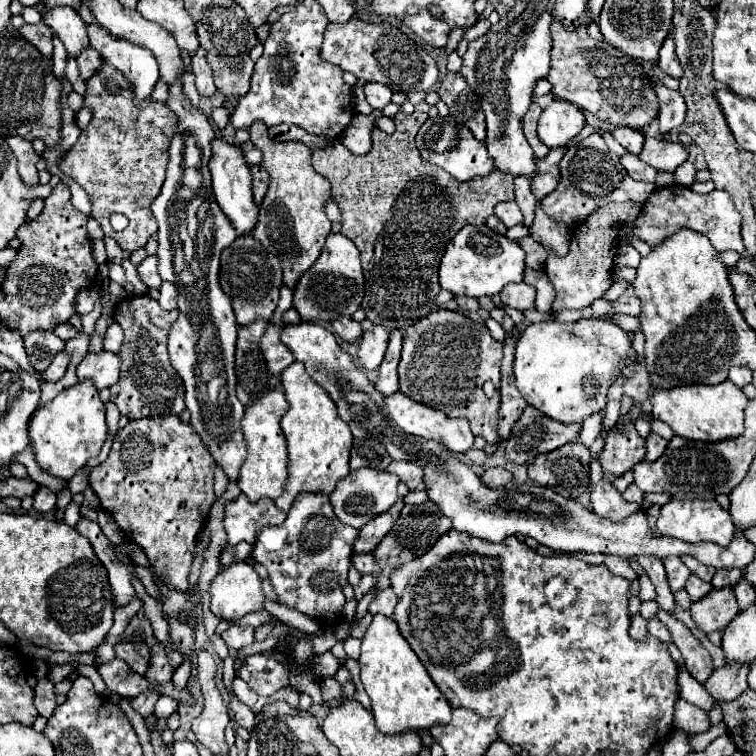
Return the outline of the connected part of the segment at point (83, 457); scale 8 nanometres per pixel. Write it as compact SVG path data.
M85 379L83 383L61 391L45 407L37 409L29 423L29 437L41 469L53 477L69 481L89 459L99 455L103 443L107 441L105 403L99 399L95 383Z

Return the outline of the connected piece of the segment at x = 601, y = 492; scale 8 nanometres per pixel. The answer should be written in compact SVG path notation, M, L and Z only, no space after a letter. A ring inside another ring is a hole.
M603 479L591 491L591 505L597 515L601 515L613 523L621 523L629 515L633 515L641 509L639 503L627 503L621 497L621 493L611 483L607 483Z

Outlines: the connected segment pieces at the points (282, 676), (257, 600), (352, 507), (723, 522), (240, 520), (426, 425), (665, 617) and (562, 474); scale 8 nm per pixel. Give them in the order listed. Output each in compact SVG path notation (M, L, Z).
M265 655L247 657L237 677L241 677L261 697L269 697L271 693L289 687L289 669Z
M233 563L227 569L221 569L217 577L211 581L211 613L223 621L237 621L247 613L255 613L263 609L265 595L261 591L261 577L249 563Z
M357 469L357 471L351 471L345 479L341 479L337 483L337 487L329 495L329 499L331 499L335 515L339 517L341 523L351 525L355 529L361 529L367 521L371 521L379 513L391 509L399 500L409 505L420 505L428 500L425 491L410 492L404 498L400 498L399 493L397 493L397 483L399 483L399 479L393 473L377 471L377 469Z
M685 499L685 501L669 501L661 507L661 515L655 521L659 535L681 539L689 545L697 545L703 541L715 543L719 547L727 547L733 541L735 527L729 519L729 513L715 499Z
M239 495L237 499L229 501L225 507L225 531L229 545L237 545L241 541L255 543L257 533L263 527L281 525L285 521L285 513L275 507L271 499L259 499L251 503L247 495Z
M401 391L385 397L385 403L387 403L387 409L389 409L391 421L403 433L425 437L425 439L439 439L445 445L445 449L449 449L452 453L465 453L467 449L473 447L475 437L471 437L471 429L469 429L469 423L465 423L465 419L447 419L443 411L437 411L437 409L431 409L423 403L417 403L413 399L405 397Z
M659 609L657 619L669 629L673 643L677 645L677 649L683 655L685 661L685 669L699 681L705 683L713 671L713 663L711 663L711 655L707 653L707 649L693 637L693 633L681 623L677 621L673 615L669 615L667 611Z
M567 443L557 451L537 455L527 467L529 477L567 499L575 499L589 487L591 451L583 443Z

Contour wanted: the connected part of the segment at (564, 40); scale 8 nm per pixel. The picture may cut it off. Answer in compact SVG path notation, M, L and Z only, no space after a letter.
M555 19L551 23L551 37L553 49L547 81L553 85L553 97L571 101L613 127L631 127L641 131L657 117L659 97L639 59L627 57L607 41L593 39L581 25L569 31Z

